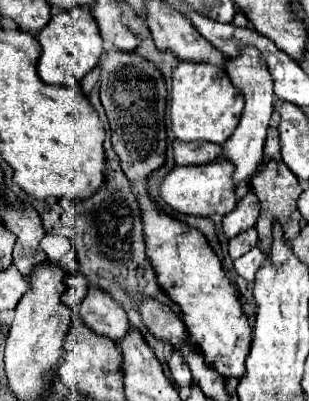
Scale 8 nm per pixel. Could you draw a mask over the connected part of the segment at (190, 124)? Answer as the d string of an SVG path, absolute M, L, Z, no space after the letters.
M180 62L176 70L172 72L170 122L172 122L172 132L176 140L180 142L204 142L206 140L214 144L224 144L240 120L242 108L244 108L244 98L232 86L232 82L228 80L228 74L220 72L220 68L212 68L212 64L182 64Z

